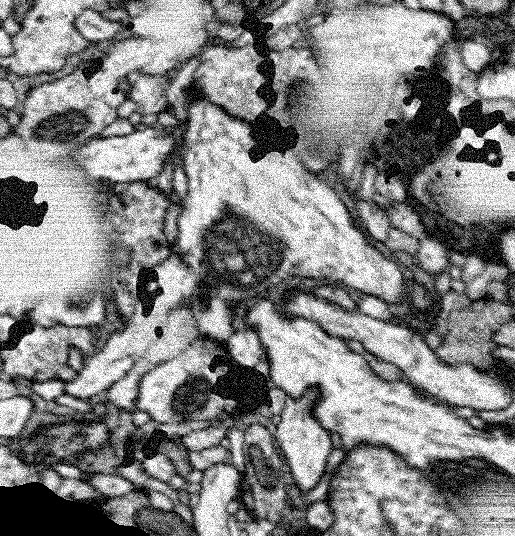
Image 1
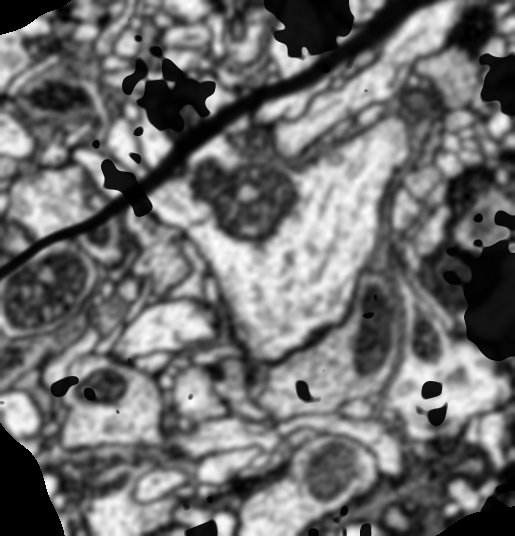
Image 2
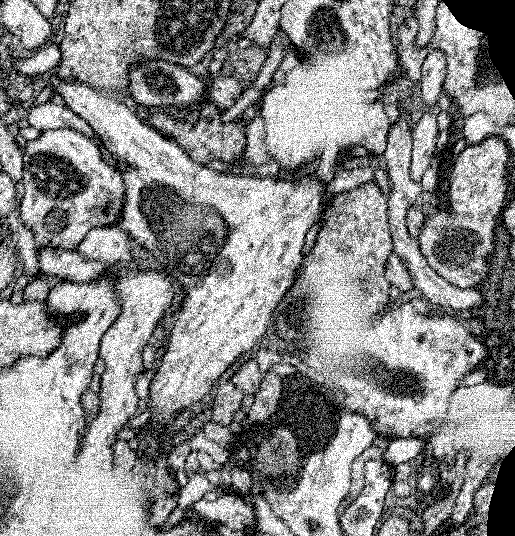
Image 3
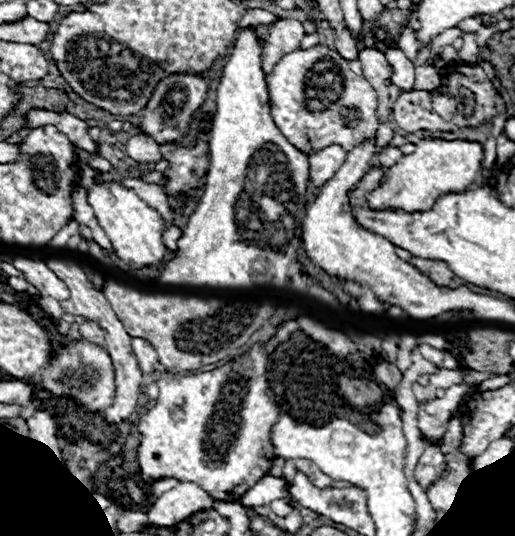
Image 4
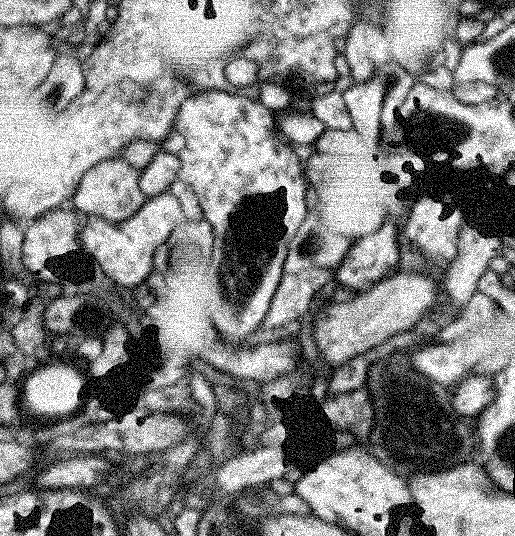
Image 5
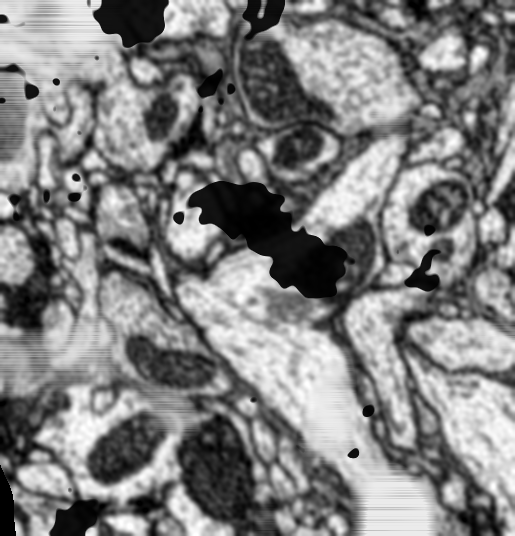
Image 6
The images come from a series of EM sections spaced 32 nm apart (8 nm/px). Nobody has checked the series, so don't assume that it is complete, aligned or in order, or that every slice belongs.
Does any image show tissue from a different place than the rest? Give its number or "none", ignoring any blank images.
5

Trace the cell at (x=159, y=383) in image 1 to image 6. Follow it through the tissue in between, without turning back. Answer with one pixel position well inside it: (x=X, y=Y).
(x=428, y=218)

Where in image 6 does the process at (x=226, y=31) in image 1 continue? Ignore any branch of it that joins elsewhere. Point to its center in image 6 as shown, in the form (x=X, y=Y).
(x=74, y=294)

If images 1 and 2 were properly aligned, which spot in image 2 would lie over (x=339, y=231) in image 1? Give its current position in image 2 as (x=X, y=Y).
(x=361, y=199)

